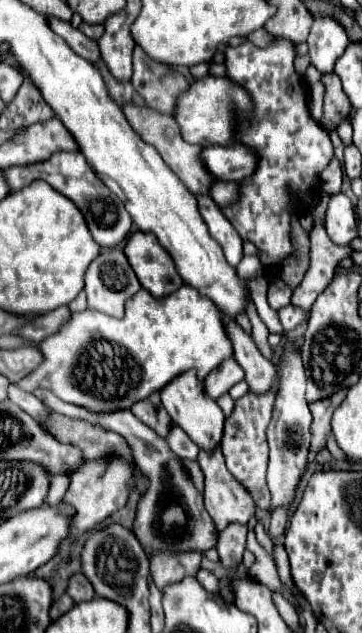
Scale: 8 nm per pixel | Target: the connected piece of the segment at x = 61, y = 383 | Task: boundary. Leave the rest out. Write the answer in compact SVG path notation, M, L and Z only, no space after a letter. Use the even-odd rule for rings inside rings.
M183 285L181 289L161 299L141 289L127 301L123 319L113 319L93 309L71 313L71 319L59 329L59 333L45 339L39 349L43 351L45 361L33 373L21 379L17 387L27 393L45 387L63 401L83 405L91 411L129 409L135 401L145 399L153 391L165 387L181 371L197 369L201 373L201 379L205 379L205 375L213 371L213 367L219 367L225 359L229 359L229 355L233 355L233 345L229 343L229 335L225 335L225 325L221 323L219 309L189 285ZM97 339L105 339L107 343ZM87 355L99 361L107 381L109 371L113 371L113 397L103 399L101 395L89 395L89 391L81 389L75 369L79 357L83 359Z

